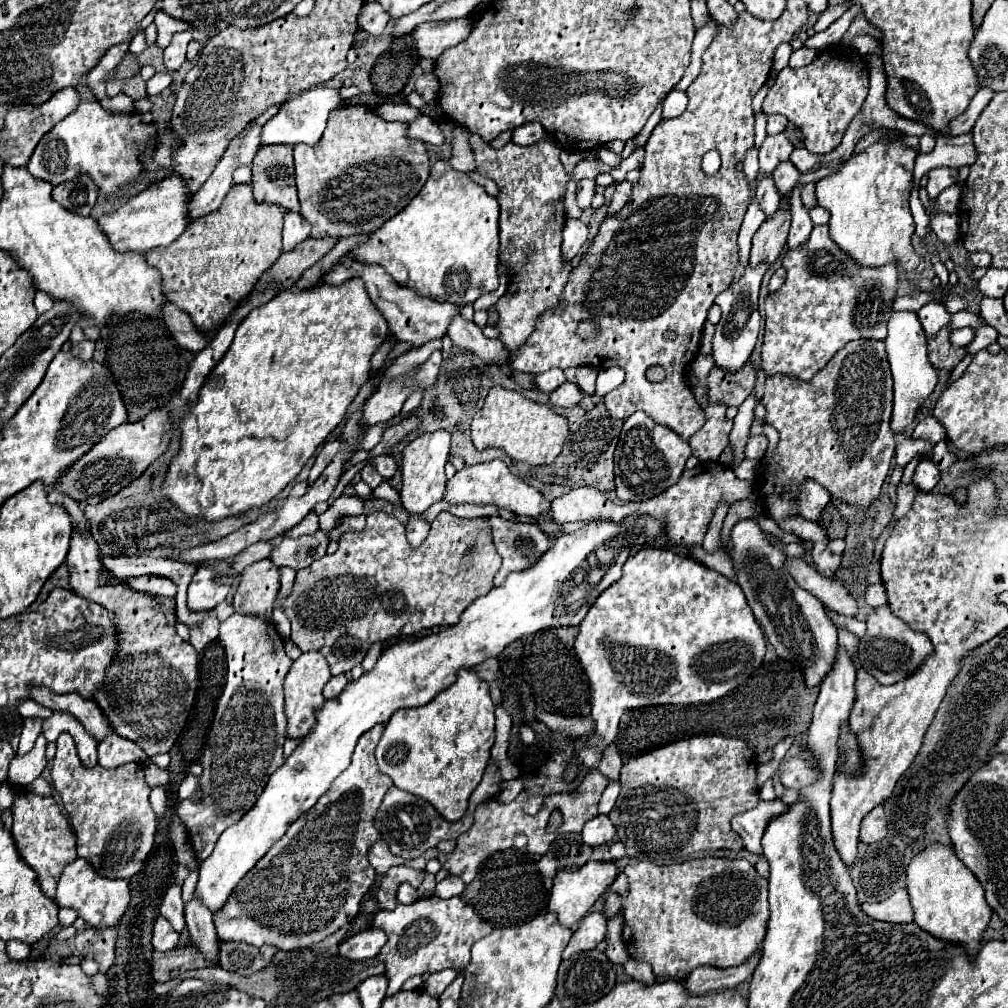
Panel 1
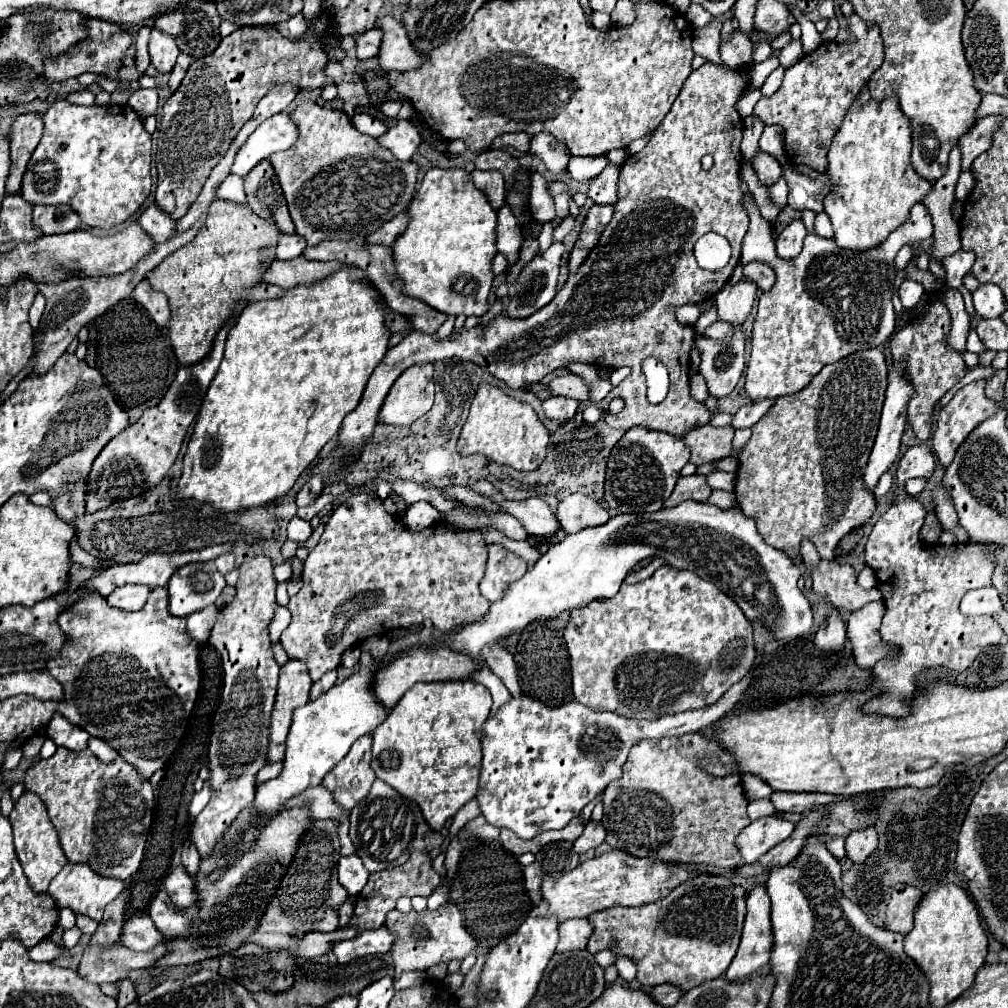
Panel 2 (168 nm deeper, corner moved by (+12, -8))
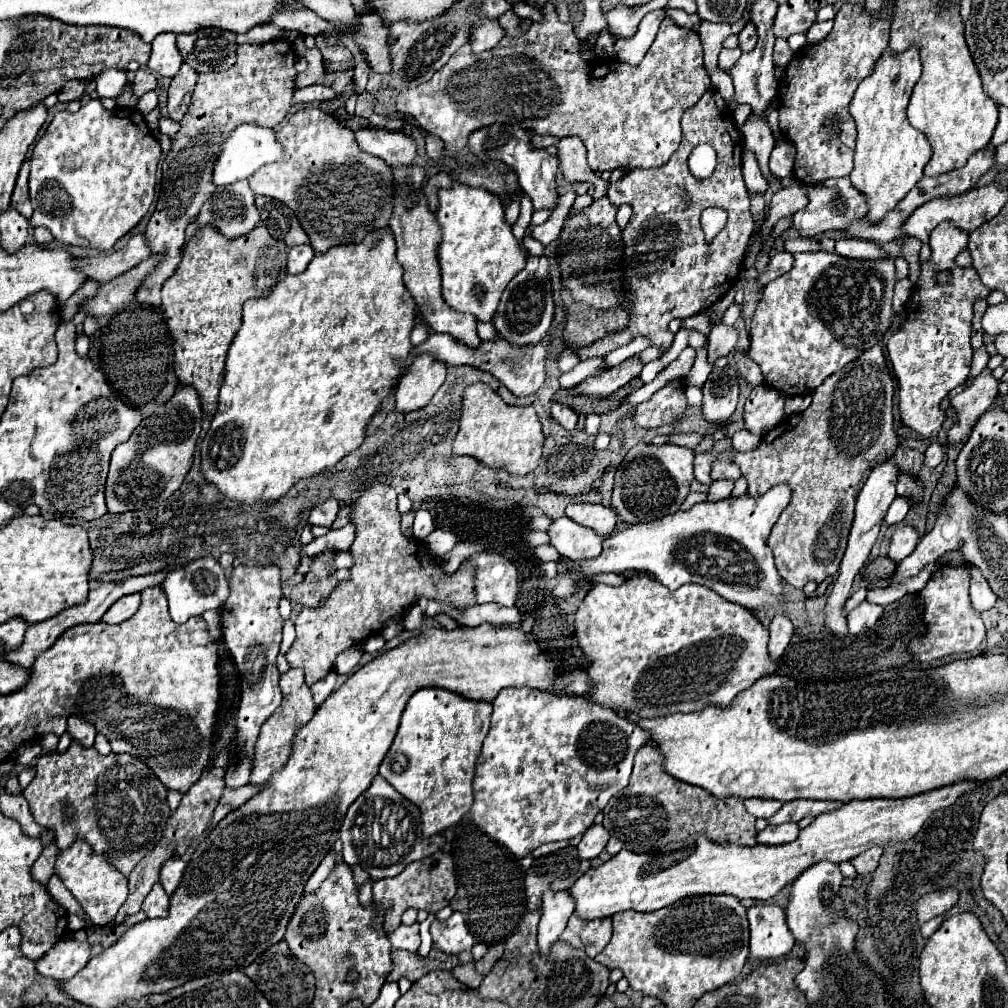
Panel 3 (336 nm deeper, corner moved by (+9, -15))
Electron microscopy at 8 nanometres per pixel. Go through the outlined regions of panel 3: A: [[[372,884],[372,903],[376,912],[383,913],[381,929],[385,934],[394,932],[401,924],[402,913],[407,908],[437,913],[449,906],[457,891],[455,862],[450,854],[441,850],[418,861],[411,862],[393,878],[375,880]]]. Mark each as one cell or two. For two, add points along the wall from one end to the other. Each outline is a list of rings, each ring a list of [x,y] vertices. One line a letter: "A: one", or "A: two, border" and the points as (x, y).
A: one

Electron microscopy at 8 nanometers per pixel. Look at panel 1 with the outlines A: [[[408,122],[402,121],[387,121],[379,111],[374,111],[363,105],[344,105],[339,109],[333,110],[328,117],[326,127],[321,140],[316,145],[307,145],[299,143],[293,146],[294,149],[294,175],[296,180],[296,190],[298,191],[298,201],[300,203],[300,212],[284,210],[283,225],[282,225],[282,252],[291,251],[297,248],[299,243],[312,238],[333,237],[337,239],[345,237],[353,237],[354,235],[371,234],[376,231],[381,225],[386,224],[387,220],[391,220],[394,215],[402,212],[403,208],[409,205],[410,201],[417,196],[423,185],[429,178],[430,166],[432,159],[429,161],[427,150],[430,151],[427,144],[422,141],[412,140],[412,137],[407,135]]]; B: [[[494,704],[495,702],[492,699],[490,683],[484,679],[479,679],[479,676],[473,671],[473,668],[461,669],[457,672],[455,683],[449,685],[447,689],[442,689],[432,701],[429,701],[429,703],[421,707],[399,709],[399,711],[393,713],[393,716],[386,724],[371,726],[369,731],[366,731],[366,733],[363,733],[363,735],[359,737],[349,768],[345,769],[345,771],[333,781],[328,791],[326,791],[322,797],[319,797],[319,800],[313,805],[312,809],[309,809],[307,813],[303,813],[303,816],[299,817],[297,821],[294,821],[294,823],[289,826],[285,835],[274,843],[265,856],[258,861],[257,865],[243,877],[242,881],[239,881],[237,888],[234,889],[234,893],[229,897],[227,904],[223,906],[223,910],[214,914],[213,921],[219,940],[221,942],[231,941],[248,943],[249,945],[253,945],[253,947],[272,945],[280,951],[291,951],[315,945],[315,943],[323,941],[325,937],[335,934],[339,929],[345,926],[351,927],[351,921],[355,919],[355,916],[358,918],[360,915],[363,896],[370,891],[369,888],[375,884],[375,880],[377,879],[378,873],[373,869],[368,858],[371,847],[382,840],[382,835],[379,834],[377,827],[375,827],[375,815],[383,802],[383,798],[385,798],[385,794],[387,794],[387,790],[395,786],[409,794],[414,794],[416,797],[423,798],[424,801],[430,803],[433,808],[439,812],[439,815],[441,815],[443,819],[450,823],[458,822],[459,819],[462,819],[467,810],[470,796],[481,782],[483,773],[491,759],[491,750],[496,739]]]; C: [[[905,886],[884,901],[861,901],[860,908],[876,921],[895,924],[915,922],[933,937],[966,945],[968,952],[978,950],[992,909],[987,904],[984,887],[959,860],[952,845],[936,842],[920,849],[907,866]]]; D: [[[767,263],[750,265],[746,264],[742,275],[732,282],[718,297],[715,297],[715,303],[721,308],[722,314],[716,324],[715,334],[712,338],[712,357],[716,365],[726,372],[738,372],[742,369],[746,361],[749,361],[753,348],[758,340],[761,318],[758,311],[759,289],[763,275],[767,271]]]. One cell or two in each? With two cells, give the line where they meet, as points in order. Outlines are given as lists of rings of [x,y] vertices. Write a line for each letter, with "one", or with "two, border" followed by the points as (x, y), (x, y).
A: two, border (300, 211), (300, 214), (310, 225), (310, 235)
B: two, border (385, 724), (373, 754), (376, 765), (390, 778), (393, 785)
C: two, border (906, 887), (906, 893), (913, 911), (913, 921)
D: one

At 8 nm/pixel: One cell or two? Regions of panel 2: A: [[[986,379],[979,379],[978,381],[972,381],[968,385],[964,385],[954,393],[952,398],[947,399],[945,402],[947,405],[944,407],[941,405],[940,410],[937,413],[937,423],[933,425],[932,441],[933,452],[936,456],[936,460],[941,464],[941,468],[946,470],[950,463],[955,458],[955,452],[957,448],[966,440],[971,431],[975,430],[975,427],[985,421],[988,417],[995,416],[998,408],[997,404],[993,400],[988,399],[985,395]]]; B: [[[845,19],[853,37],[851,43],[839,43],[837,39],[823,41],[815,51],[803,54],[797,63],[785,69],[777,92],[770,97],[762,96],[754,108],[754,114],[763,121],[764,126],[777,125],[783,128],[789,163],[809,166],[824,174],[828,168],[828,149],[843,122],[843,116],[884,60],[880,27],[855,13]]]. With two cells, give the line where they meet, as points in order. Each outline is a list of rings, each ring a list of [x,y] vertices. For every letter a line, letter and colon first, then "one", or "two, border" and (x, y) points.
A: one
B: one

